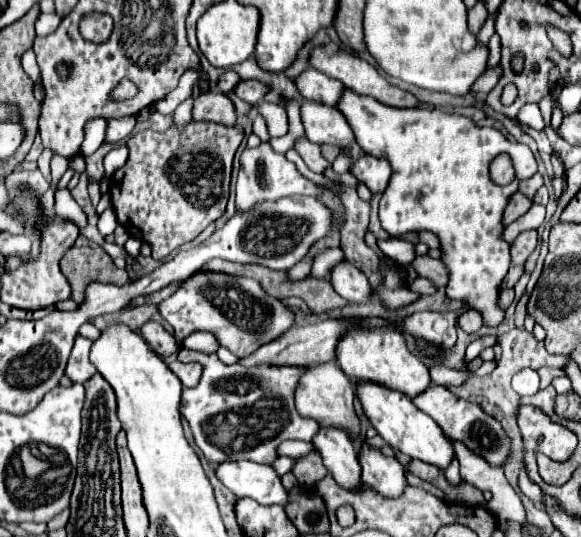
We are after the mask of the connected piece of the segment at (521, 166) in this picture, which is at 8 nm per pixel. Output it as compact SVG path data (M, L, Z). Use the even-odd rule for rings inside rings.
M345 89L337 109L349 121L359 147L373 157L383 157L391 165L391 179L381 195L379 201L379 219L383 229L389 235L403 235L411 231L431 231L439 237L441 243L441 259L449 271L447 281L447 297L457 301L467 301L467 305L477 307L483 317L485 325L497 325L503 317L489 317L489 307L495 305L501 283L511 265L511 245L503 239L503 211L509 199L517 193L517 181L529 179L537 173L537 161L527 145L511 143L505 135L493 127L477 127L473 119L463 115L443 113L439 109L397 109L379 103L373 97L357 95ZM501 151L509 153L513 159L513 167L517 179L505 187L495 185L489 179L489 163Z

